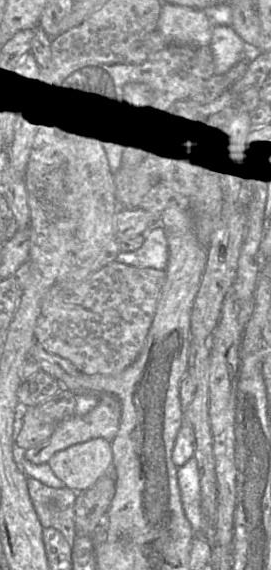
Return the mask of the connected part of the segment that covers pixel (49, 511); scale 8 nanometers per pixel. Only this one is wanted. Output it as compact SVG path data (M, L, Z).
M32 477L27 478L27 487L43 528L54 528L61 532L72 550L77 538L75 531L76 492L66 486L48 487Z

